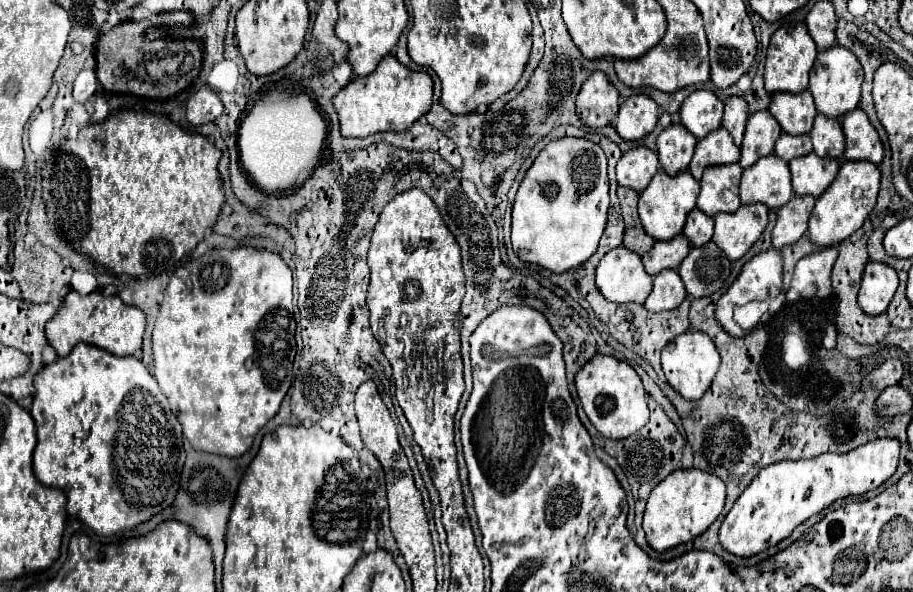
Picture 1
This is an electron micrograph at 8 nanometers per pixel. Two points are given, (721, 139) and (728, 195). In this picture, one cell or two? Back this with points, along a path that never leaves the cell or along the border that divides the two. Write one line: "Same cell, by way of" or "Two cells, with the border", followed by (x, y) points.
Two cells, with the border (700, 182), (703, 172), (708, 167), (711, 167), (712, 165), (725, 165), (728, 163), (739, 162)

